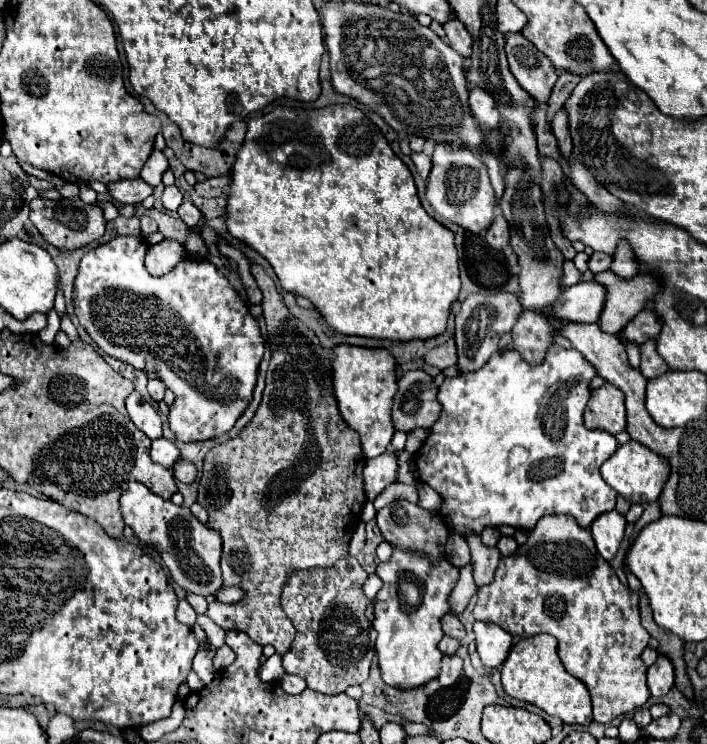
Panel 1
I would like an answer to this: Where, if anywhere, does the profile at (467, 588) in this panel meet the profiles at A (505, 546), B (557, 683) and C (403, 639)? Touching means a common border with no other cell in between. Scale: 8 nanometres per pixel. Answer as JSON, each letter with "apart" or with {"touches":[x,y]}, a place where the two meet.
{"A":"apart","B":"apart","C":{"touches":[453,589]}}

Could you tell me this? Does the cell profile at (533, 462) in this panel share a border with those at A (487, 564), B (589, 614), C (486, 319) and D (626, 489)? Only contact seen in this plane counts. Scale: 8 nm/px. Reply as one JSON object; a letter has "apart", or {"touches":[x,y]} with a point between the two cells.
{"A":{"touches":[472,532]},"B":{"touches":[562,514]},"C":{"touches":[483,364]},"D":{"touches":[601,474]}}

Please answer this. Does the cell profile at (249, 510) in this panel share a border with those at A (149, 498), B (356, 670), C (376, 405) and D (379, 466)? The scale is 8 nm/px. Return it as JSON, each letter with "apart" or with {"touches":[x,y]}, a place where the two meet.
{"A":{"touches":[220,553]},"B":{"touches":[282,591]},"C":{"touches":[339,410]},"D":{"touches":[362,480]}}

